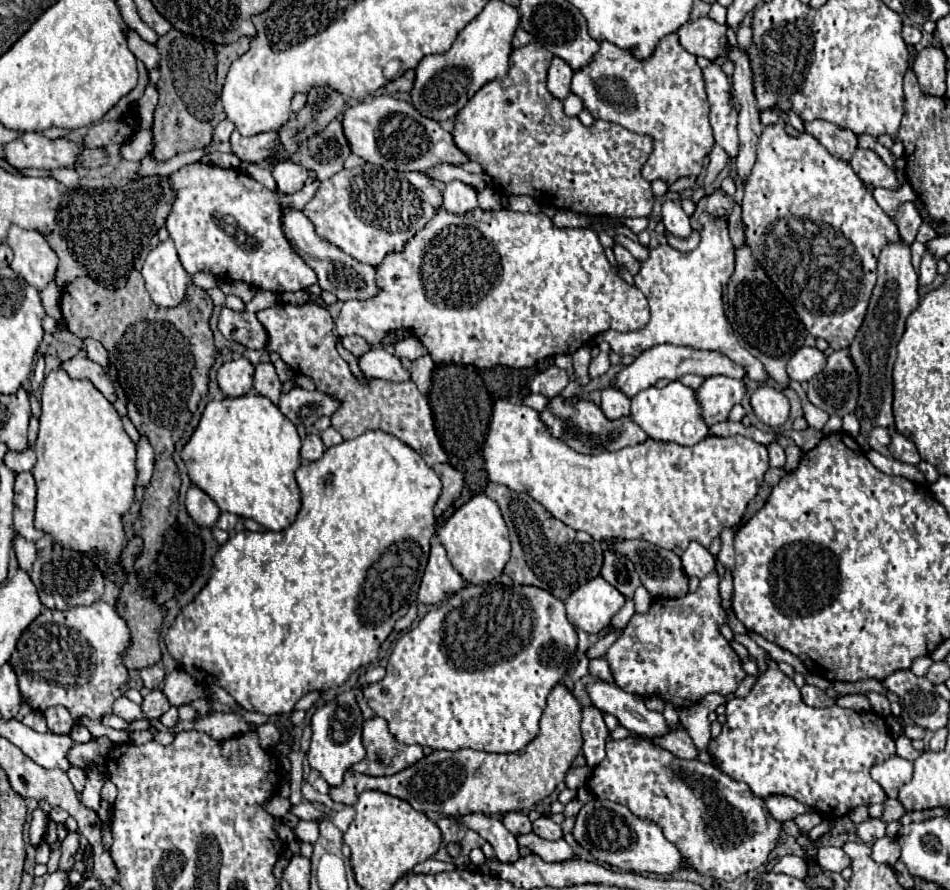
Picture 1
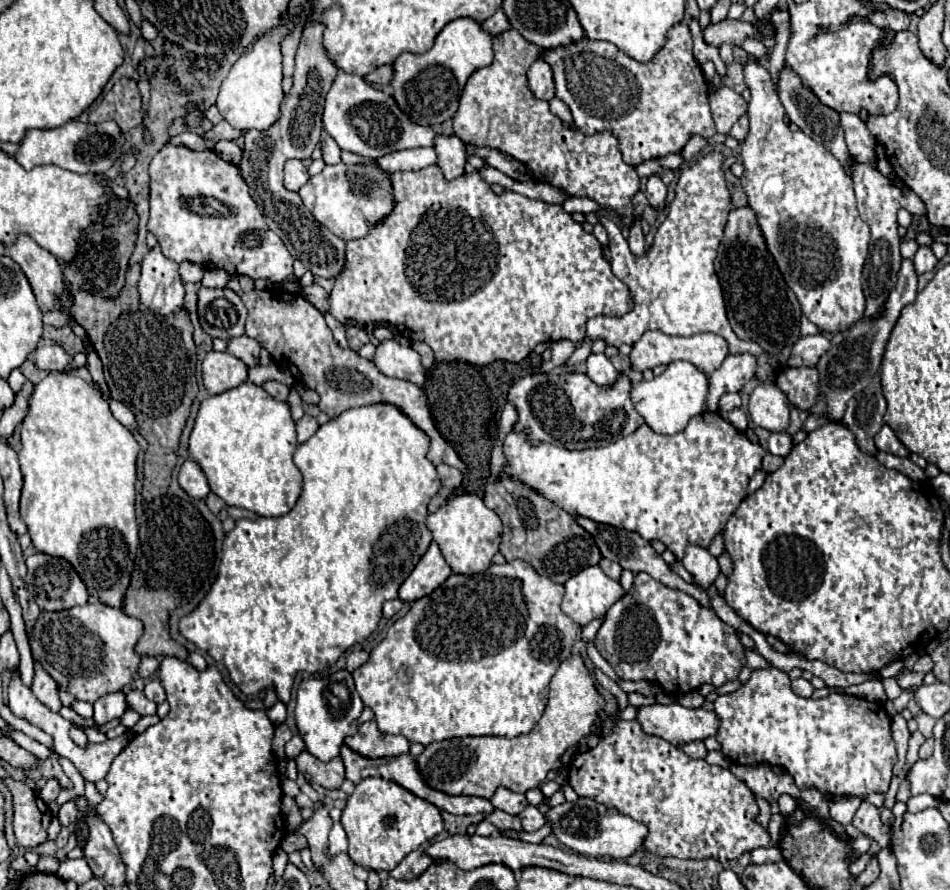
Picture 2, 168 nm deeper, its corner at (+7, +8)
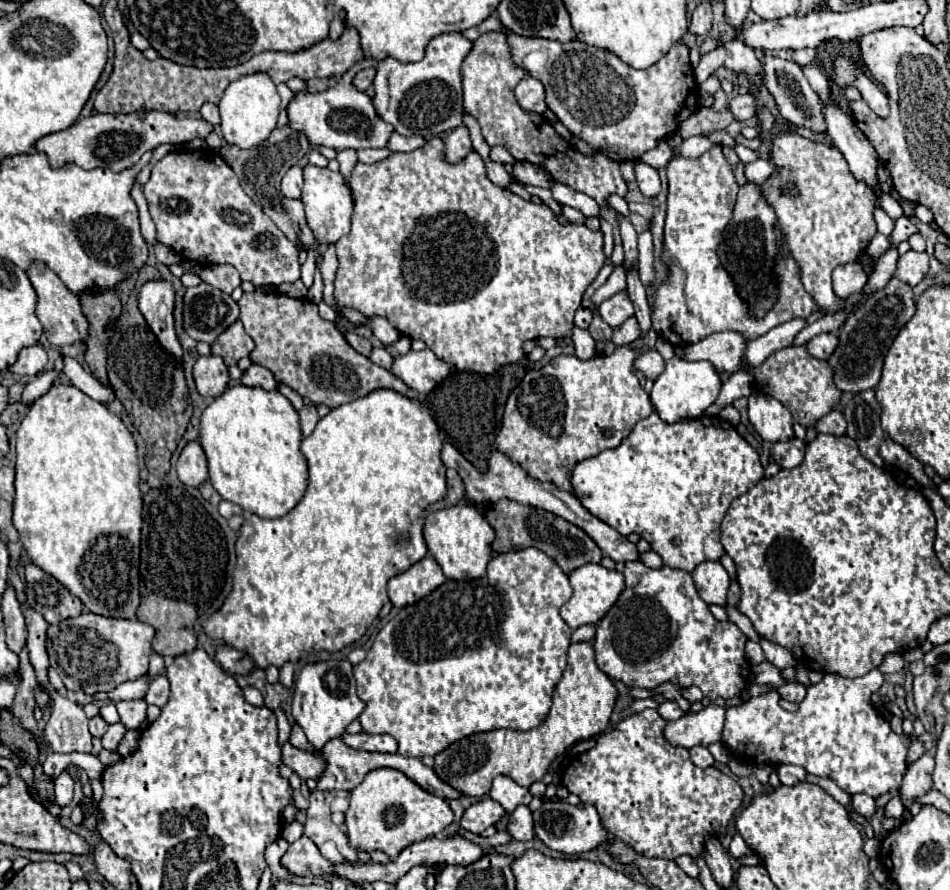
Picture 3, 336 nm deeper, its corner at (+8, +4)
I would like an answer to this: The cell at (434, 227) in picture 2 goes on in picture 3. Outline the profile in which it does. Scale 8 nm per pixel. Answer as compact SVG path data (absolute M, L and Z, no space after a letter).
M440 138L428 140L424 148L406 154L392 154L388 160L378 164L358 164L352 170L350 186L354 194L354 214L352 214L352 230L348 236L336 242L338 254L338 272L334 280L334 304L342 312L344 308L352 308L366 318L382 316L386 318L402 336L412 340L422 340L426 346L440 358L446 360L454 370L492 374L500 366L518 362L522 358L522 344L526 340L536 340L542 336L550 338L570 338L570 328L574 328L574 314L580 308L586 288L596 280L600 268L606 262L602 252L602 232L592 232L584 224L562 224L558 216L550 210L548 204L534 204L518 198L506 188L494 186L486 176L484 160L478 152L470 152L460 164L452 166L444 162L444 144Z

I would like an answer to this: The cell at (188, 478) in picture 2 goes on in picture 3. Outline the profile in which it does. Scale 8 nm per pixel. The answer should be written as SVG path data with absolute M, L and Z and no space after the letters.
M190 442L186 444L186 448L182 450L180 458L178 458L178 478L182 484L192 486L192 488L200 488L206 480L208 480L208 468L206 468L206 456L200 448L198 442Z

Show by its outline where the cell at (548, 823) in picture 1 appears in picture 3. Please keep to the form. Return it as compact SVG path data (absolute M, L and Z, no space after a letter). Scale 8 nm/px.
M518 806L510 814L508 832L512 834L514 840L532 840L534 838L534 818L532 818L532 810L528 806Z

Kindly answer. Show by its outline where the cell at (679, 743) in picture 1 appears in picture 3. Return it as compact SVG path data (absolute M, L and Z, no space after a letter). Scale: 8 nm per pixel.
M694 746L694 748L690 748L690 758L692 758L692 762L694 762L696 766L700 766L700 768L706 768L706 766L712 766L712 764L714 764L712 754L710 754L708 748L704 748L704 746Z

